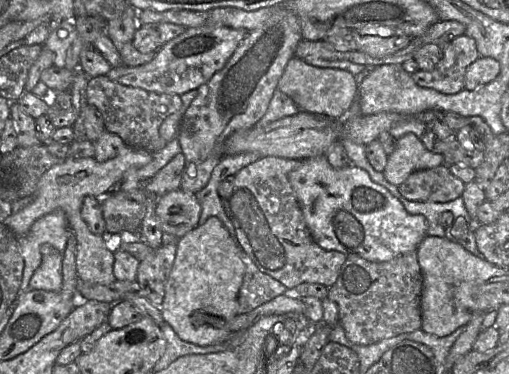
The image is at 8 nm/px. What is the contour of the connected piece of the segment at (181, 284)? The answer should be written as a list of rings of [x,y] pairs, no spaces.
[[[210,217],[204,224],[196,226],[176,242],[176,256],[166,282],[161,315],[178,337],[185,342],[198,346],[222,343],[231,334],[230,323],[237,315],[238,294],[245,274],[245,265],[238,254],[236,239],[230,236],[217,217]]]

